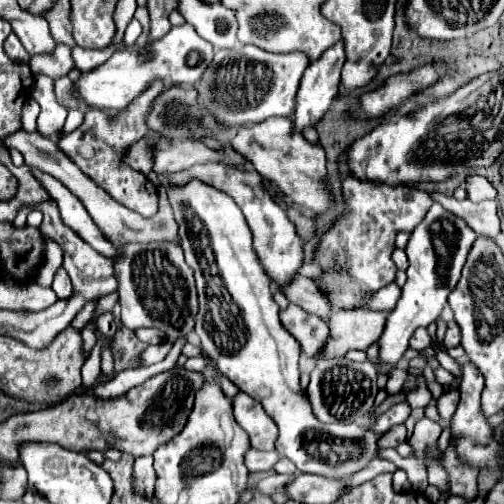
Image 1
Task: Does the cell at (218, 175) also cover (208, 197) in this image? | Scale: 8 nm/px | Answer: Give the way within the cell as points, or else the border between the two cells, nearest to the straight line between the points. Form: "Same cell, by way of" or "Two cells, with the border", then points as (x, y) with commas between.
Two cells, with the border (167, 185), (182, 185), (192, 178), (197, 178), (202, 180), (203, 183), (229, 194), (242, 211), (252, 231), (253, 247), (259, 259)

